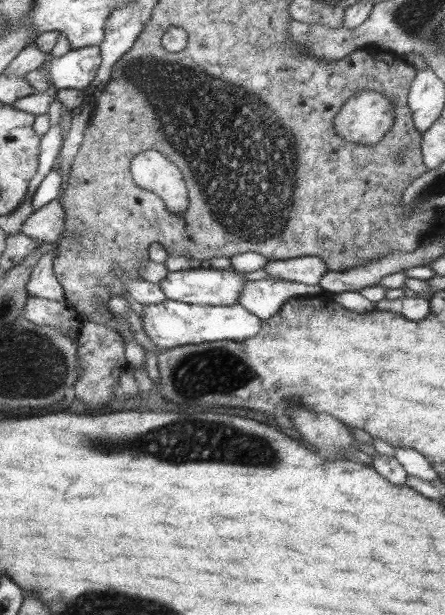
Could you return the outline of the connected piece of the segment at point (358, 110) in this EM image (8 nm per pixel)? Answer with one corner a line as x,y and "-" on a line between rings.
374,89
357,91
334,117
334,130
346,142
376,144
394,126
390,97

